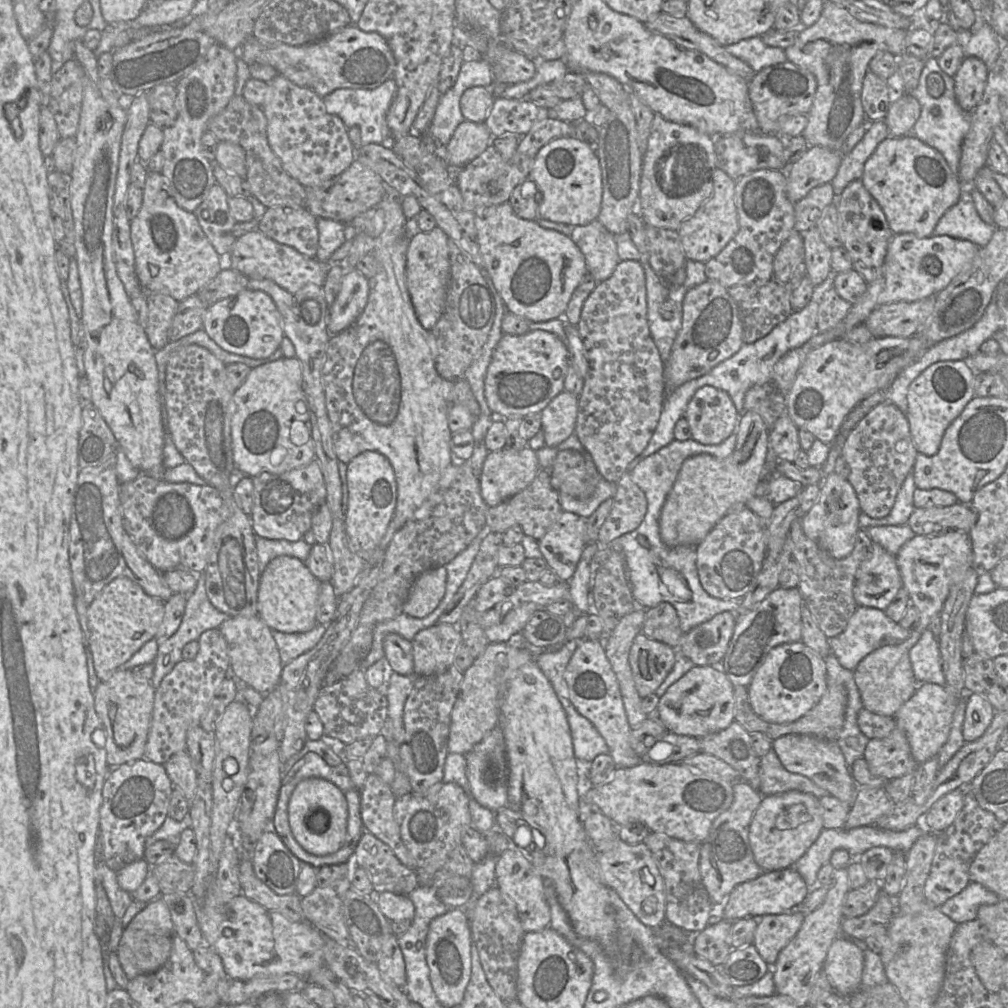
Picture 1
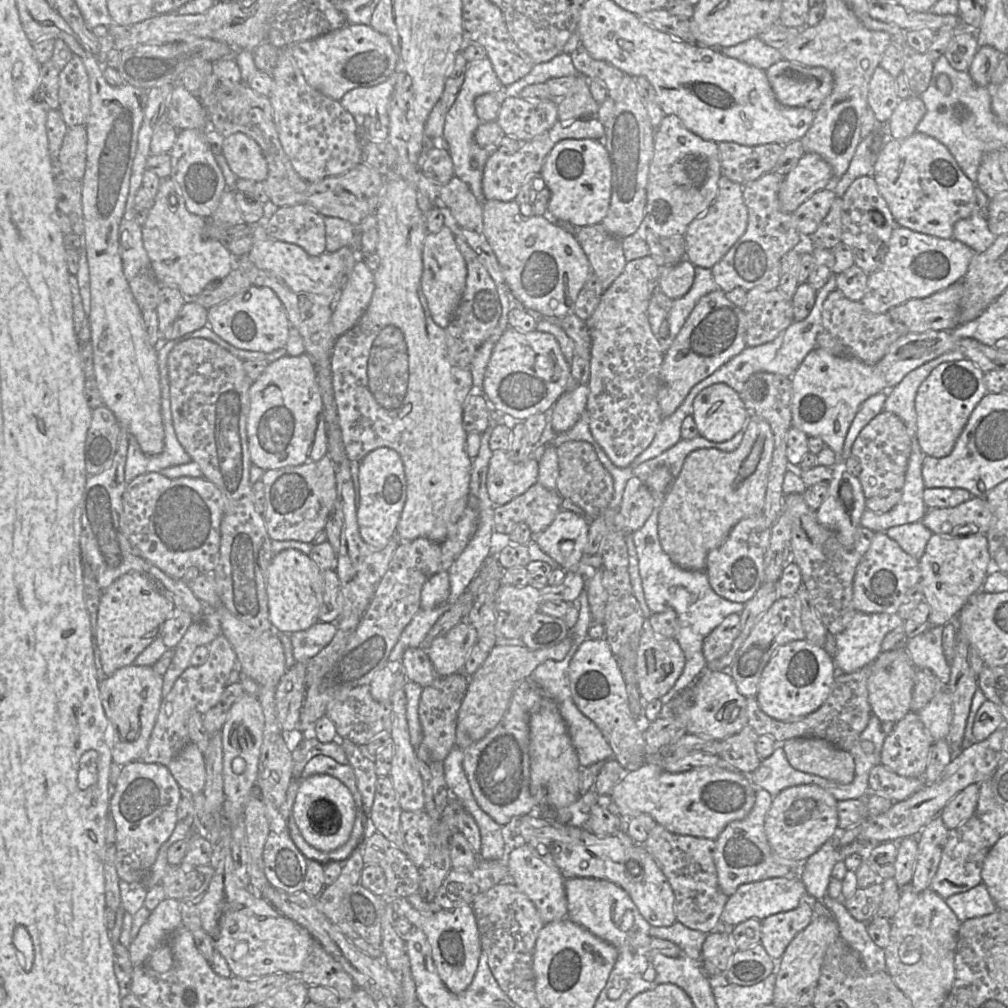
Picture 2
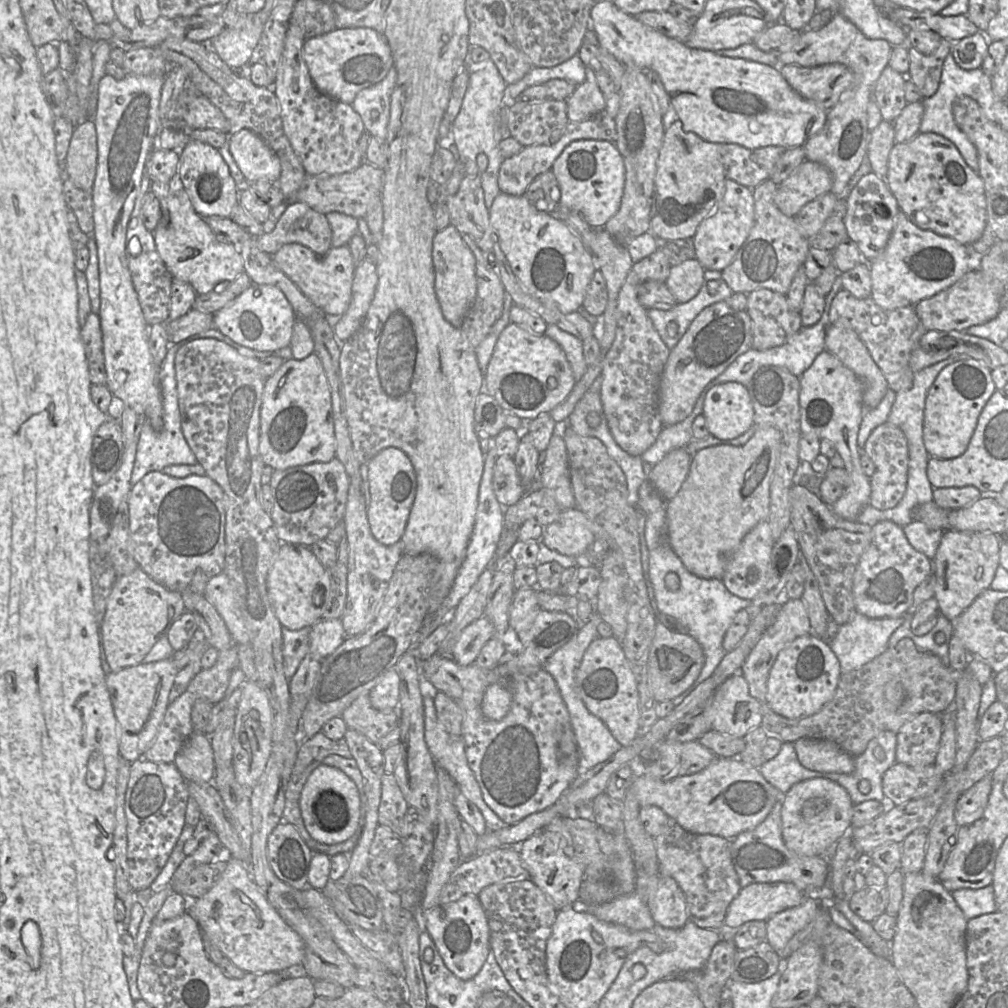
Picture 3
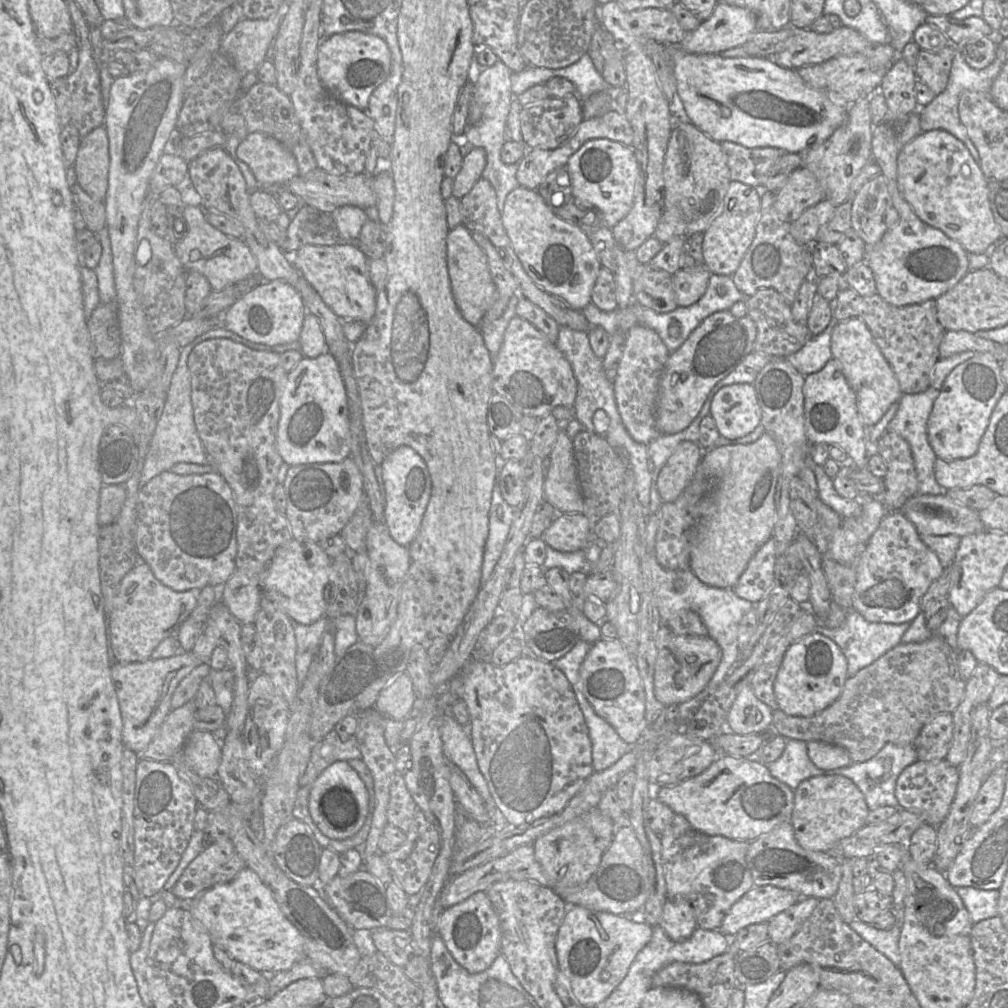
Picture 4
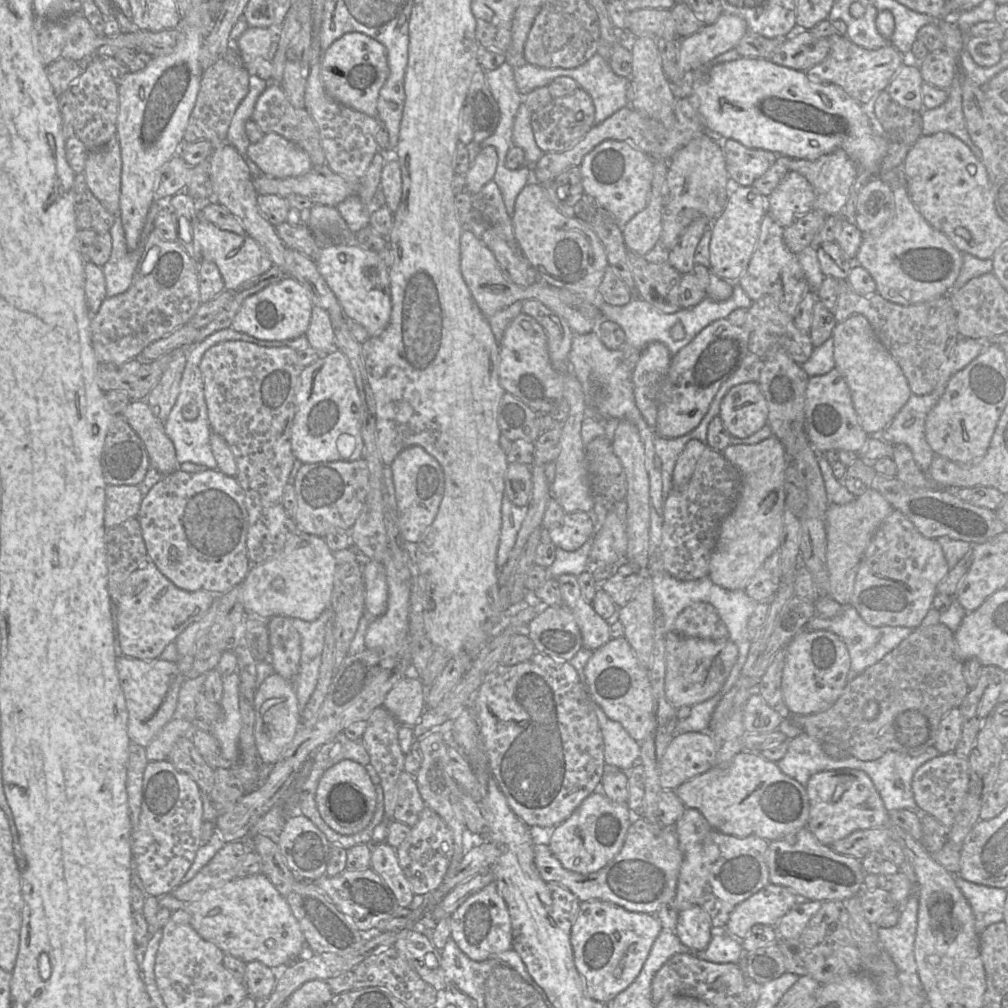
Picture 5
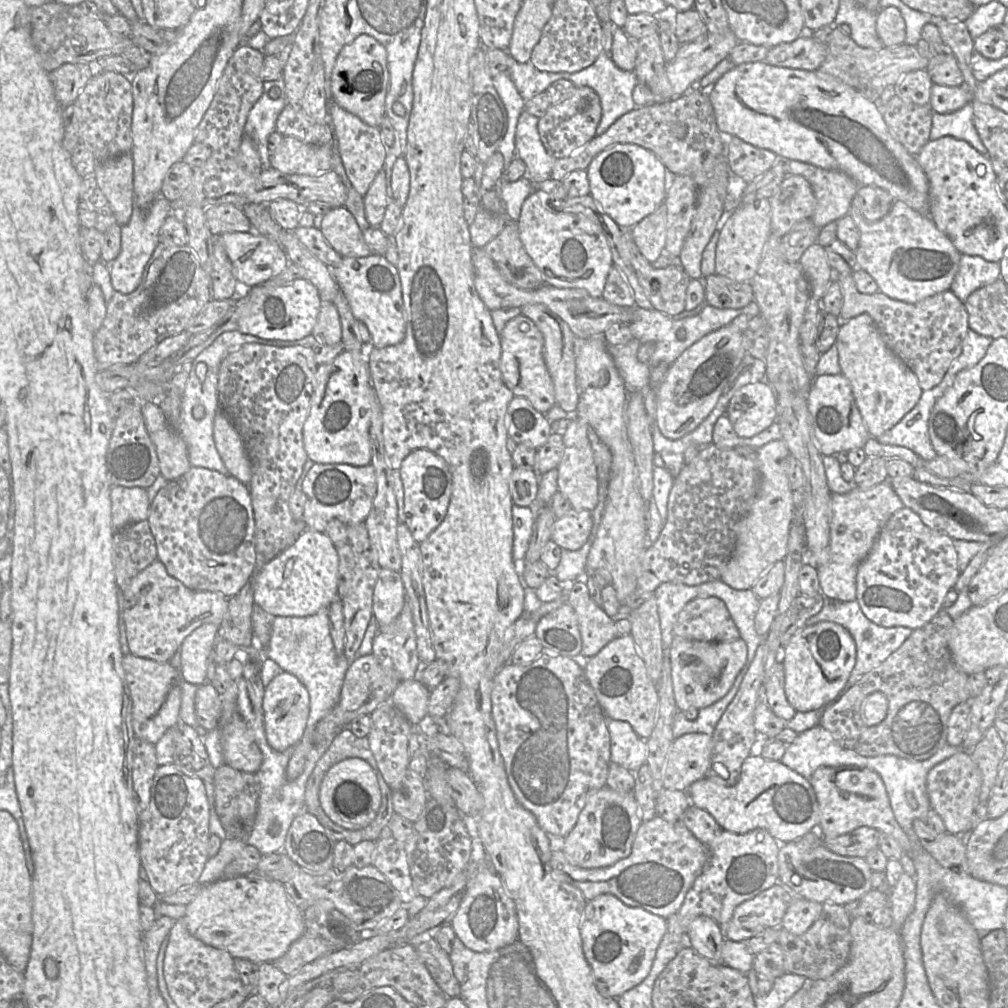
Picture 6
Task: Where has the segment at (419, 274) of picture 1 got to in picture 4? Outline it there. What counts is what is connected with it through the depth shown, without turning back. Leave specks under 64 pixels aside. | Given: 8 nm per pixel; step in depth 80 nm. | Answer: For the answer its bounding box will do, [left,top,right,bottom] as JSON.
[446,225,496,326]

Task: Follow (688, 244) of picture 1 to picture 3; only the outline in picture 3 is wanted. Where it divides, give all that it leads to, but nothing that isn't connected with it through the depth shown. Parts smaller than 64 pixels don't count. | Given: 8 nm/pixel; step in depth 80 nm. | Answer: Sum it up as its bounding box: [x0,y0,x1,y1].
[692,179,754,271]

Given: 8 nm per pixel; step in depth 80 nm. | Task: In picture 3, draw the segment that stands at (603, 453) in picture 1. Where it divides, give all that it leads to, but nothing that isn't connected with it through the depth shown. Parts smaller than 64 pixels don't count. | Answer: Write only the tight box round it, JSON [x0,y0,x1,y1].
[599,250,672,455]

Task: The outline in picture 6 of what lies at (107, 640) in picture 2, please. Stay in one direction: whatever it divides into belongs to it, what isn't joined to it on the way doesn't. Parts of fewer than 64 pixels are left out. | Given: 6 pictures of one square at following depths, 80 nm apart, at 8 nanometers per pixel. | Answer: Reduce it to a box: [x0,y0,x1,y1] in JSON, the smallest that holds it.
[123,560,228,662]

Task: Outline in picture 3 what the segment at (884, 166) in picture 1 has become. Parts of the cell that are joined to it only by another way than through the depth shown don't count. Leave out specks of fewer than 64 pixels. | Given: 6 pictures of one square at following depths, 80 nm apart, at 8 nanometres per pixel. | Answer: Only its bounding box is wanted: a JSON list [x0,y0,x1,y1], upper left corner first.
[886,132,987,246]

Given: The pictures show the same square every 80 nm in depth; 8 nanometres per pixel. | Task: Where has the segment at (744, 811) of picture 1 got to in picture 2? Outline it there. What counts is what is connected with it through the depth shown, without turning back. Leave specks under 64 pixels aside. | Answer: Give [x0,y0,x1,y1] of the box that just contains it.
[714,789,804,896]

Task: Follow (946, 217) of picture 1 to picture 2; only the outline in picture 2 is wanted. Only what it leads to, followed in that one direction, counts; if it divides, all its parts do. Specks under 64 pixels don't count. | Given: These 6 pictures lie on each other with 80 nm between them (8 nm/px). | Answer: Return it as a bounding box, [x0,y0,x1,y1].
[953,211,995,253]

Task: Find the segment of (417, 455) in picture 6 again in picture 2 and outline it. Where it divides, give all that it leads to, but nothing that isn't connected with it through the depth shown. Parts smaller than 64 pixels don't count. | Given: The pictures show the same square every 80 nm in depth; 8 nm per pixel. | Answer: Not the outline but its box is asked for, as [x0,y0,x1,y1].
[357,447,407,550]

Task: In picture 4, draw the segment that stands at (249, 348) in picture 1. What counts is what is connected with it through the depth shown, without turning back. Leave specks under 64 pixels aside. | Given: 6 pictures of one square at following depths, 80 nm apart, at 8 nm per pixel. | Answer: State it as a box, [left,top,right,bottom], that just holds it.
[222,280,307,346]

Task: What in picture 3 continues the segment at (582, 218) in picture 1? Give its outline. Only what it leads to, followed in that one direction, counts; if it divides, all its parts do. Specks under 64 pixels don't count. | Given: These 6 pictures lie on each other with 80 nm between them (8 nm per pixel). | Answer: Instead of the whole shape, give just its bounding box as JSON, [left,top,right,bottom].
[552,140,625,228]

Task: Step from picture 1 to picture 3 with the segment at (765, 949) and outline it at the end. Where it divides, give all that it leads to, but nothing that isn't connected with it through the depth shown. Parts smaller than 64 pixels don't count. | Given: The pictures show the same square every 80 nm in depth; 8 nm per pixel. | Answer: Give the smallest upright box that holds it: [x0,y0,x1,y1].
[766,896,819,953]

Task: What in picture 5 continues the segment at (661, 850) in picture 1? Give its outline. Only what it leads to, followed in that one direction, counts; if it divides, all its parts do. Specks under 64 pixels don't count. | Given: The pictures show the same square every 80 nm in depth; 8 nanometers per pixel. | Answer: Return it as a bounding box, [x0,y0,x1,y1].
[673,808,770,927]

